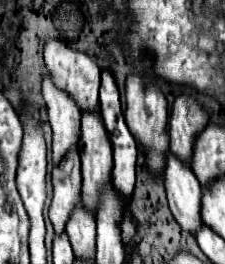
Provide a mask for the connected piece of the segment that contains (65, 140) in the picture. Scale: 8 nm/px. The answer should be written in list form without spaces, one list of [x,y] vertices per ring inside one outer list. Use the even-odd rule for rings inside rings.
[[[43,71],[41,93],[45,99],[49,123],[53,129],[53,161],[59,163],[67,153],[67,149],[71,145],[77,145],[79,141],[81,109],[69,93],[55,87],[49,71]]]

